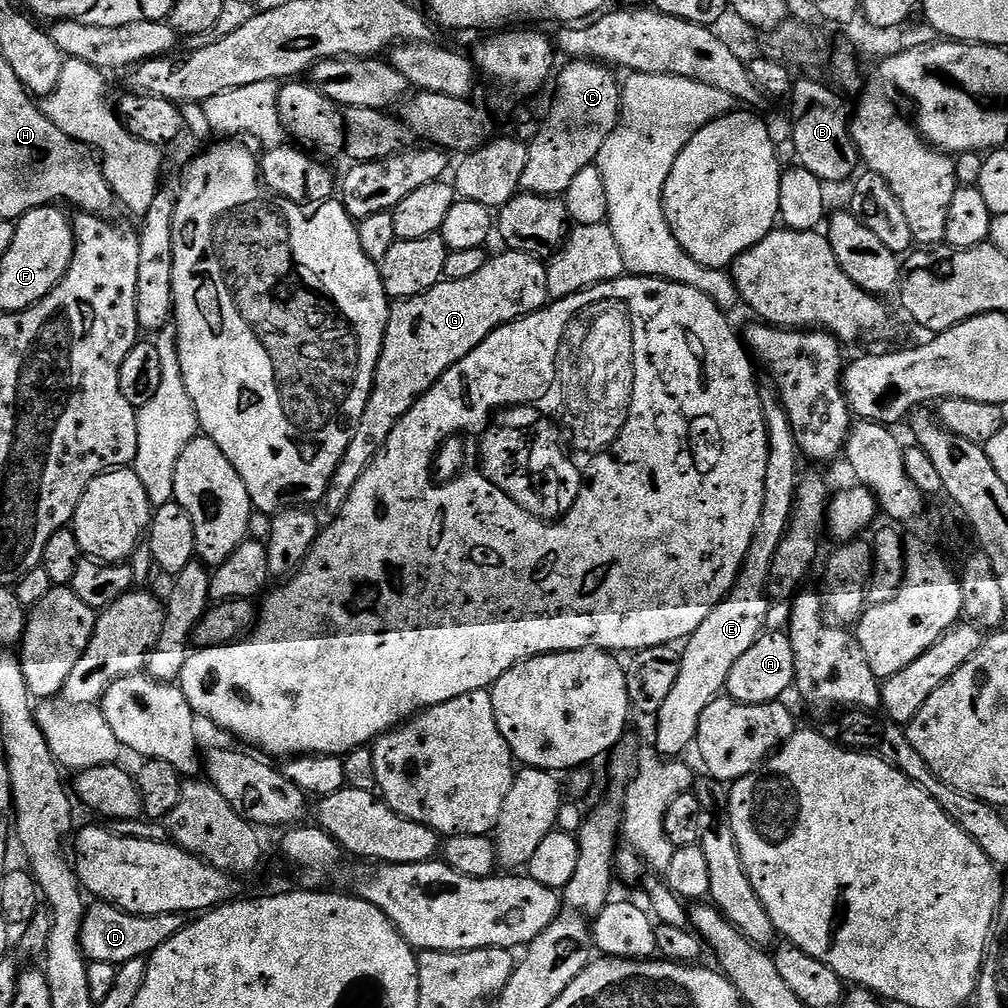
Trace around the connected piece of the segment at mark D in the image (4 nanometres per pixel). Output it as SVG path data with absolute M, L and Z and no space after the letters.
M96 902L85 911L84 921L80 926L80 949L89 961L110 962L122 965L131 959L147 958L162 942L174 938L178 930L186 923L185 917L179 912L158 914L157 916L135 916L115 908L112 904Z

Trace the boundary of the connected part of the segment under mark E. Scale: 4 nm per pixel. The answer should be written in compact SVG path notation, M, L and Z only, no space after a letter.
M765 387L761 391L760 401L764 407L768 431L766 490L762 502L762 514L758 518L750 550L740 567L734 586L724 600L718 602L718 606L710 610L710 614L706 614L706 622L702 622L702 626L698 626L698 630L694 630L694 634L688 637L680 652L678 682L674 682L674 690L670 690L666 702L662 702L660 709L654 713L656 720L654 747L665 758L684 756L683 752L695 741L698 718L702 718L702 710L706 710L706 706L710 706L710 702L725 691L734 662L738 662L738 658L742 658L742 654L746 654L746 650L754 646L754 642L766 628L764 619L768 616L769 593L766 591L768 575L772 569L774 554L784 541L788 521L792 518L796 482L802 474L802 467L800 468L802 453L796 444L796 435L790 426L790 418L775 387Z

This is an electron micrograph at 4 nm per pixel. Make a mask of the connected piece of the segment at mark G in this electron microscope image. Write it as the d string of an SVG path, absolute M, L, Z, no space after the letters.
M504 250L501 256L489 258L482 270L470 278L443 279L430 291L399 301L388 313L376 378L372 382L372 392L368 394L366 410L351 433L343 458L343 471L355 473L358 466L375 456L391 434L392 427L442 373L466 358L466 354L473 352L495 328L529 316L549 300L545 261L528 252Z

